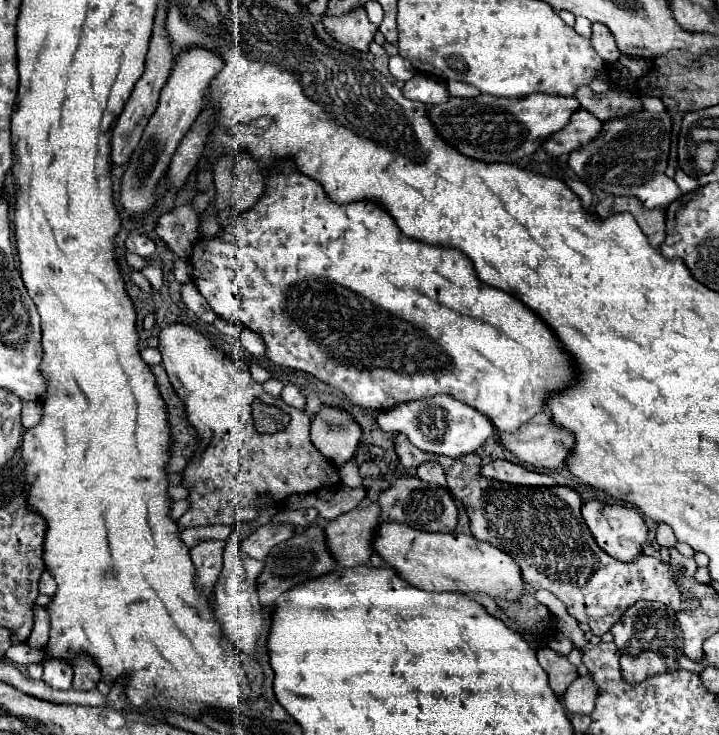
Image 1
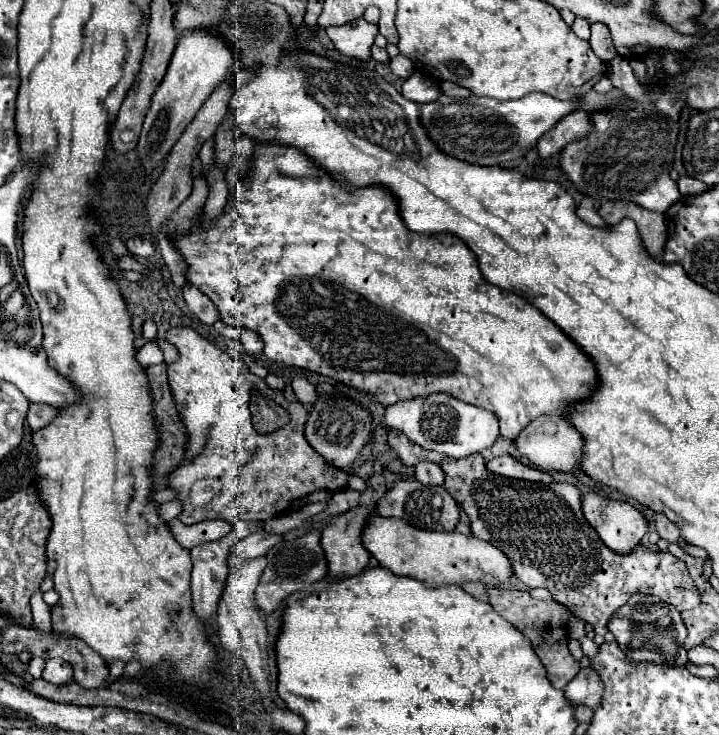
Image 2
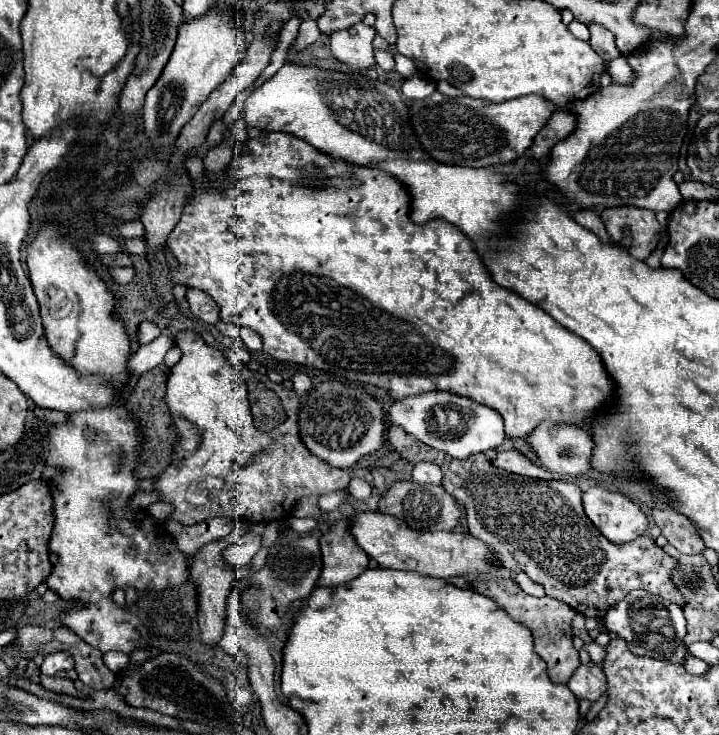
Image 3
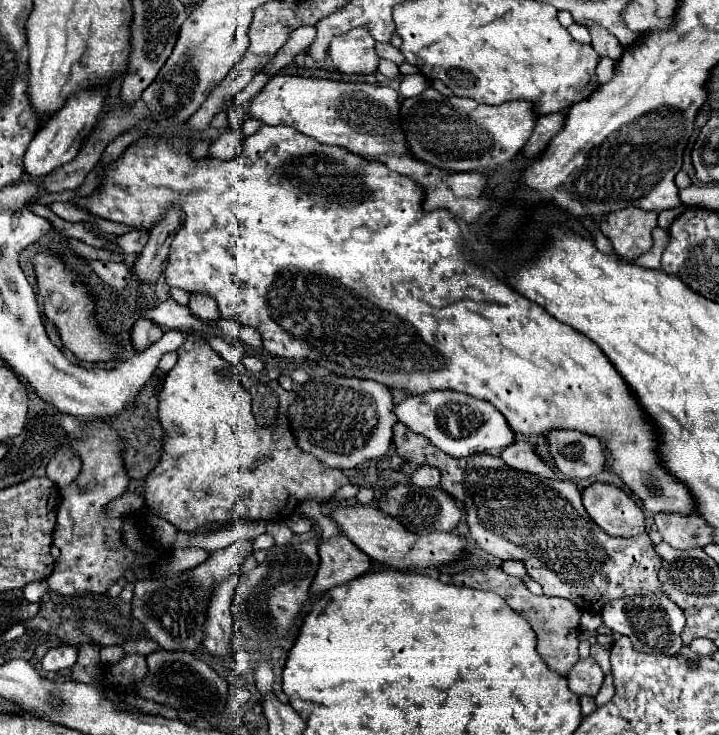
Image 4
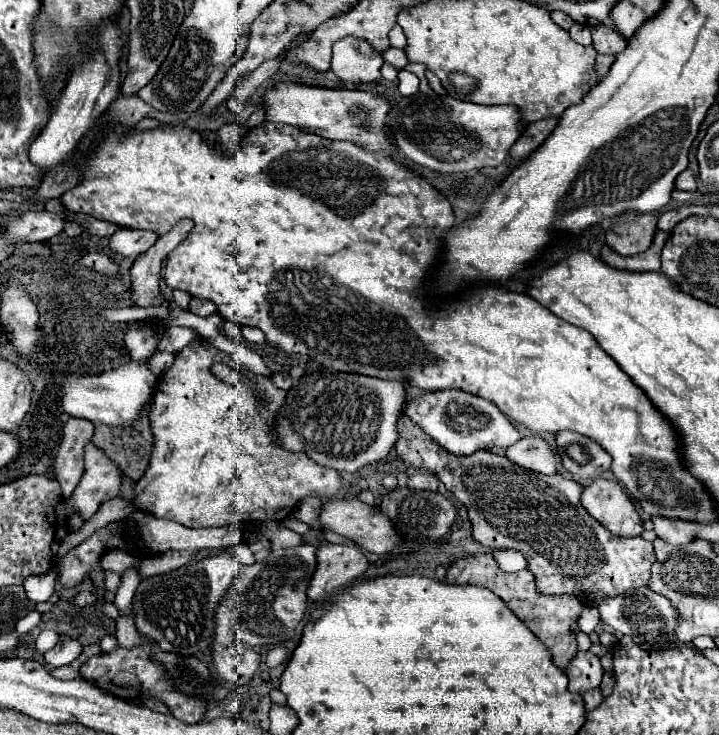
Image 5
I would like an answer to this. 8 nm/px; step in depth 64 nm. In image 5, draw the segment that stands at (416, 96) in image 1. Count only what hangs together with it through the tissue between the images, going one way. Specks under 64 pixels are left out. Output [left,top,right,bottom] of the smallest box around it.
[398,70,420,96]

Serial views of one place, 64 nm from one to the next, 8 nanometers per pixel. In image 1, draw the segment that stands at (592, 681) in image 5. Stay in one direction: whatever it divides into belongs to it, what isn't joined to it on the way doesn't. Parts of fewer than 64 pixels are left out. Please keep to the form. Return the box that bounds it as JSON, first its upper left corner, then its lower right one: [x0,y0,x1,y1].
[564,676,596,714]

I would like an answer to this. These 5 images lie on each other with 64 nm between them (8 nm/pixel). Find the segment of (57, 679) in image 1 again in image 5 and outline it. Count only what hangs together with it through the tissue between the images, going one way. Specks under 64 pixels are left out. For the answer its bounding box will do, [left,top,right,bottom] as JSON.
[44,638,82,668]

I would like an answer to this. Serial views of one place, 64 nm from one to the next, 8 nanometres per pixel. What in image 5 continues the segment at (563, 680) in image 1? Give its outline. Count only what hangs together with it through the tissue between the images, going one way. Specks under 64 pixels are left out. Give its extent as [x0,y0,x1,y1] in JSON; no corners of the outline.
[446,554,582,670]

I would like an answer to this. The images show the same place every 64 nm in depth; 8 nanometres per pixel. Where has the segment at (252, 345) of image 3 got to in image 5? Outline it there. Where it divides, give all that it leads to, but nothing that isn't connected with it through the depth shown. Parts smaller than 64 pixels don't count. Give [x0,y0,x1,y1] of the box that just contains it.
[242,326,264,344]

